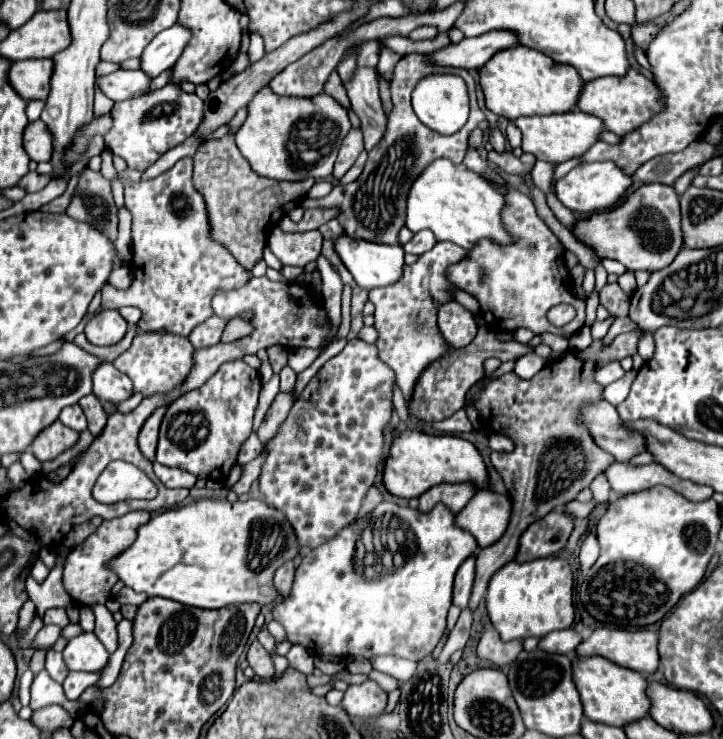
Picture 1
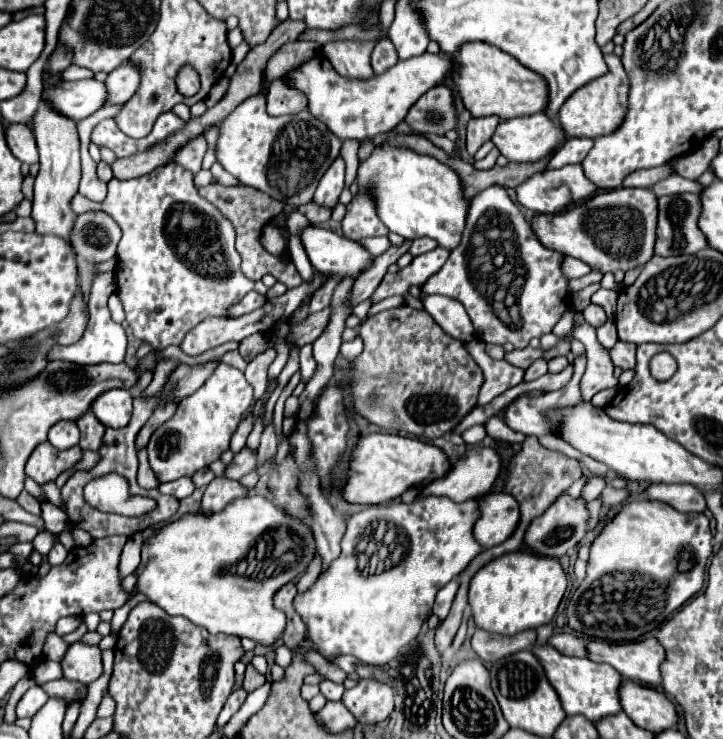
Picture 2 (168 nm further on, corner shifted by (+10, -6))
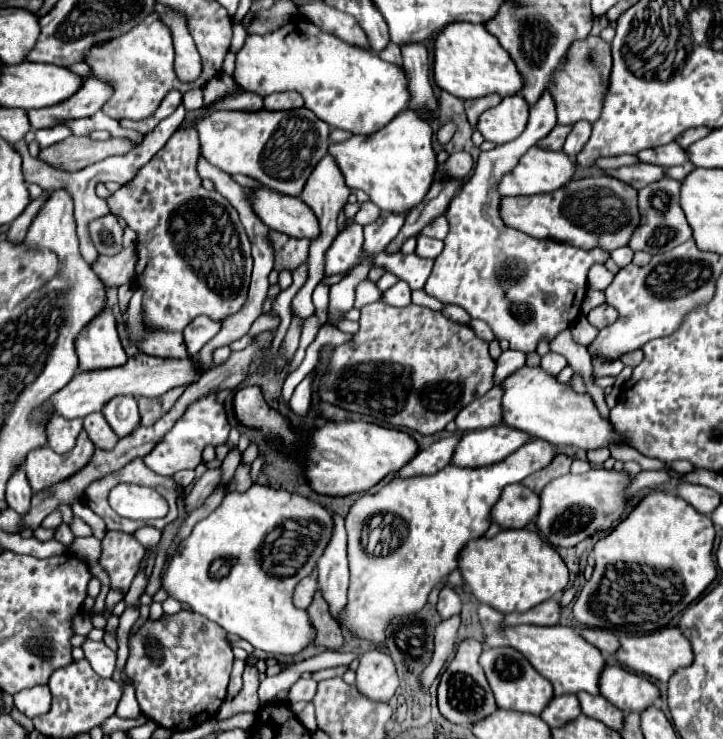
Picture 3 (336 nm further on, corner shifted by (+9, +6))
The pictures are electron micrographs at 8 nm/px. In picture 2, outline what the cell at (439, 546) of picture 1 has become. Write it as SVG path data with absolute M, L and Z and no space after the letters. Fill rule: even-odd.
M428 496L422 500L414 500L410 504L404 502L388 502L378 506L366 506L364 510L356 512L348 520L348 530L342 538L342 554L334 560L328 572L320 574L318 582L304 594L298 594L294 600L296 612L302 616L310 642L324 654L352 654L364 664L386 664L398 656L398 650L410 644L418 634L420 628L432 610L434 598L440 588L444 588L452 578L456 578L472 560L482 552L482 546L474 540L472 528L480 518L478 500L466 502L452 502L444 496ZM382 520L382 560L378 566L372 568L372 574L364 574L358 568L358 554L356 546L360 542L360 534L374 522Z

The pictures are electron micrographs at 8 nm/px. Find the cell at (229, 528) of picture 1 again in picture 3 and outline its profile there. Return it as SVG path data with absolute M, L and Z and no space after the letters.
M253 484L245 492L233 490L223 498L219 508L199 520L193 532L181 540L161 576L161 588L177 602L189 604L193 612L217 622L229 634L247 640L267 654L299 654L311 646L313 628L307 612L291 604L291 588L295 588L303 576L311 574L327 546L331 528L331 510L299 494L263 484Z

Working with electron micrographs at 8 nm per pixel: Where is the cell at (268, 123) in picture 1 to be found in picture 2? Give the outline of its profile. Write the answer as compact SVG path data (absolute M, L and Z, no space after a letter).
M262 94L248 98L242 102L218 128L218 140L216 140L216 160L222 164L226 172L230 172L234 178L238 178L240 184L252 186L256 190L266 192L274 200L280 200L290 206L302 206L308 204L314 196L314 190L322 178L322 174L328 170L328 166L338 158L342 140L338 140L320 120L316 120L308 110L302 110L294 116L270 116L266 112L266 98Z

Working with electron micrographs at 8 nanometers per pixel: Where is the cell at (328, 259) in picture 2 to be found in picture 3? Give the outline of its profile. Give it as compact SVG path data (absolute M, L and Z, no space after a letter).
M259 188L253 190L251 202L257 216L271 230L283 232L293 238L307 238L307 240L315 240L321 234L317 216L307 204L303 204L301 198L283 196L269 188Z

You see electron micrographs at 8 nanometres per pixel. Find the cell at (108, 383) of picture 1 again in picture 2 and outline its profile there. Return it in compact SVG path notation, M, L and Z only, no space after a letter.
M128 390L104 392L92 404L92 412L106 428L124 428L132 416L132 396Z

